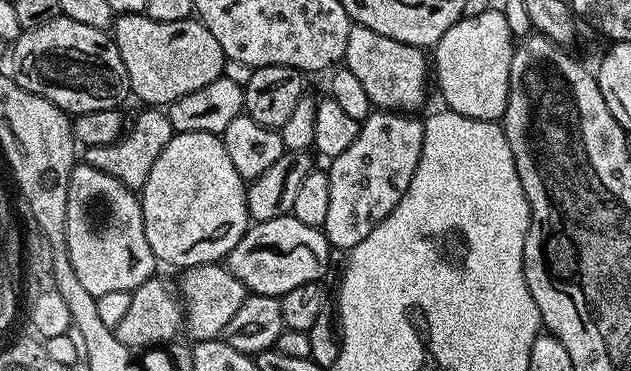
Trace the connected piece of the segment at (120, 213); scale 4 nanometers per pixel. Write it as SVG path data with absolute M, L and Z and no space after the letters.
M82 162L76 163L69 178L67 240L69 258L72 259L77 278L80 279L80 284L95 297L109 294L113 290L132 293L137 286L141 286L141 282L152 279L156 275L157 261L149 246L149 238L145 238L145 222L140 197L117 178Z

